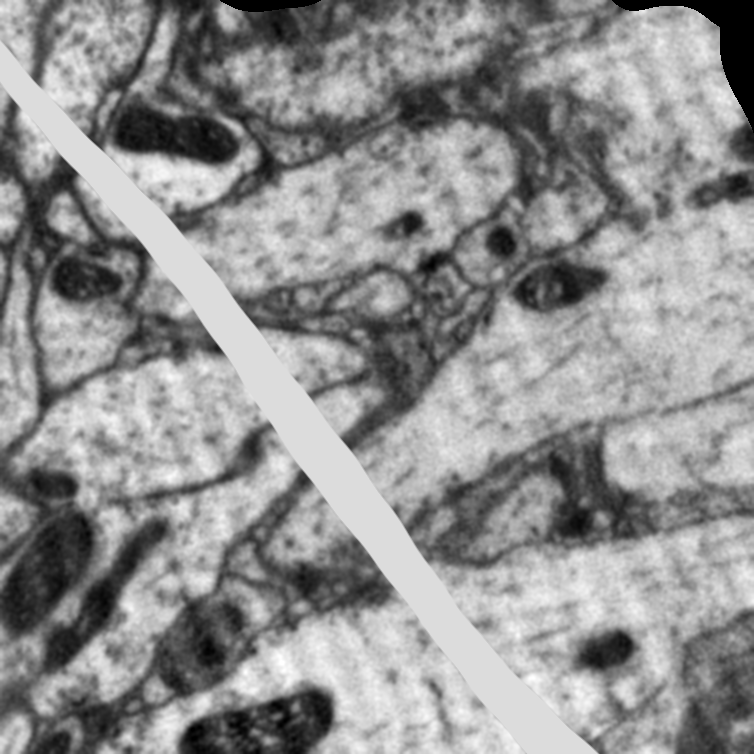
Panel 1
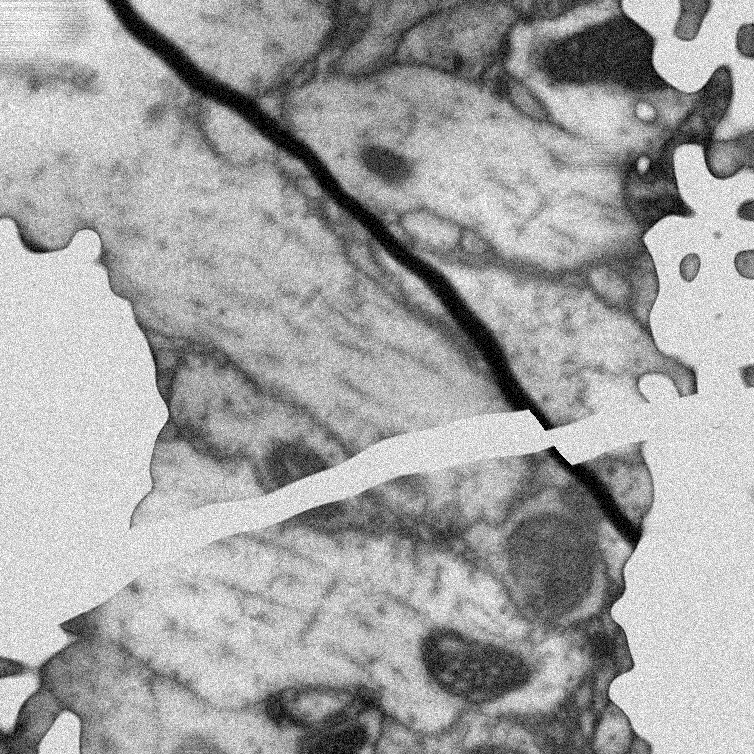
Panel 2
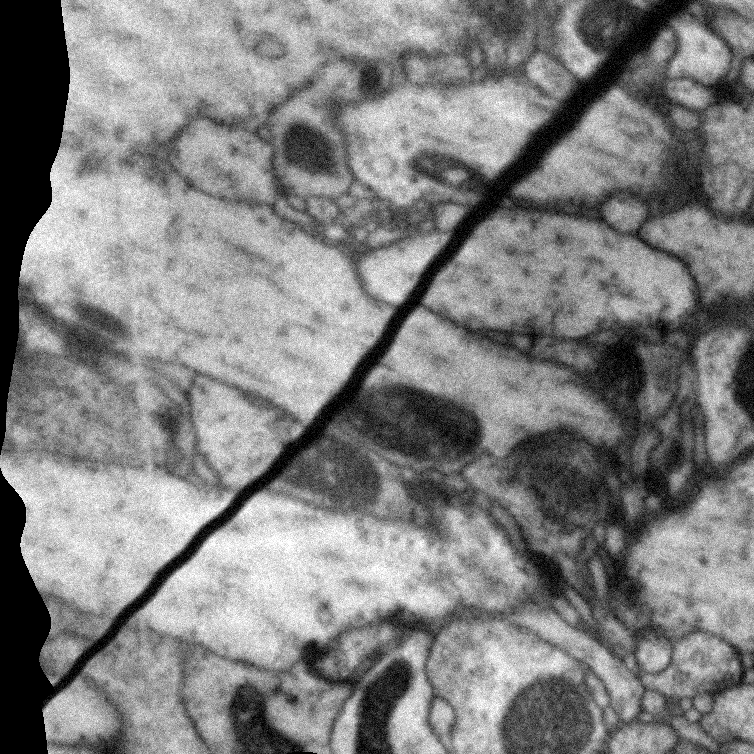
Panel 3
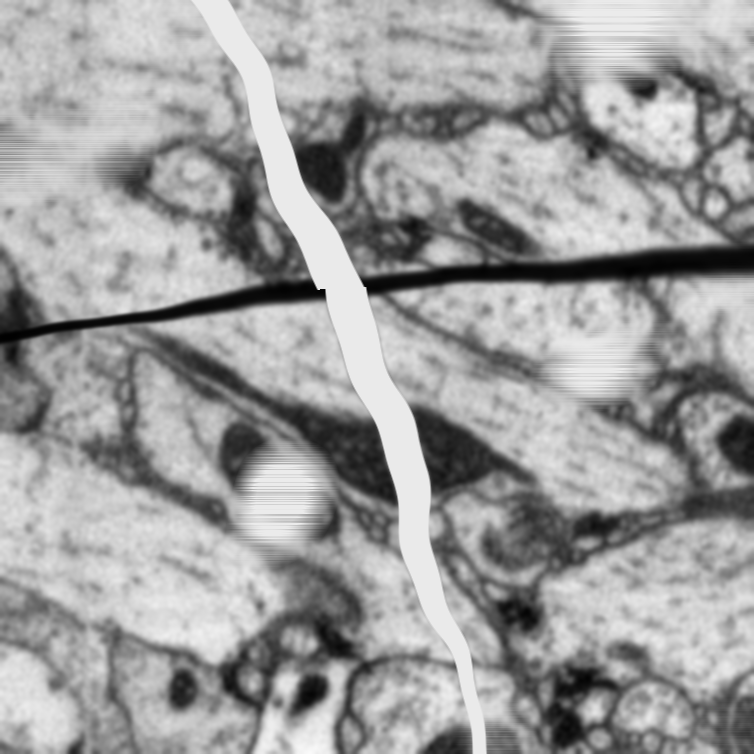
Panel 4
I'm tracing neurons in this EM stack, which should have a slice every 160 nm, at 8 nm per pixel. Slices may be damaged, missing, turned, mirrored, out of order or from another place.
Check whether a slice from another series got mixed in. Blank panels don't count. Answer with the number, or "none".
none

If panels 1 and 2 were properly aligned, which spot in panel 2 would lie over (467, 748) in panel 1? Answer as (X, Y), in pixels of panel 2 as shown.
(269, 656)

